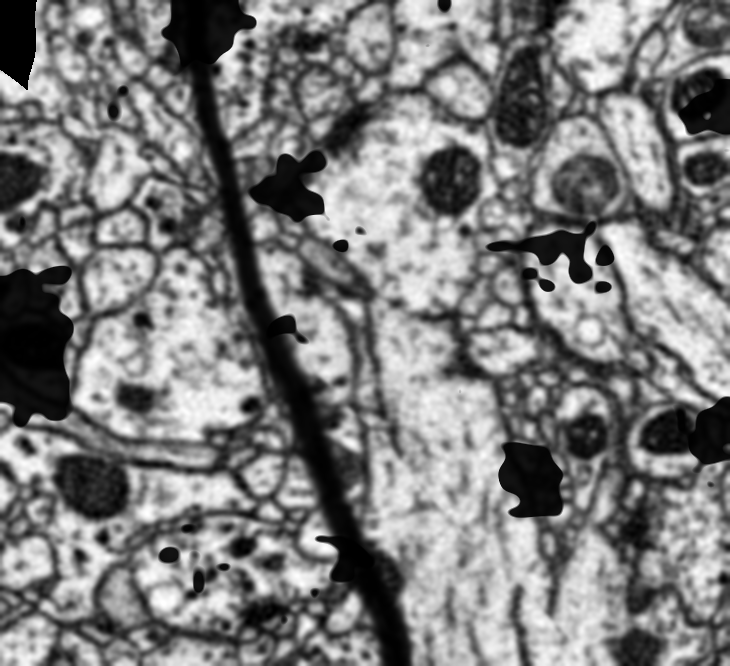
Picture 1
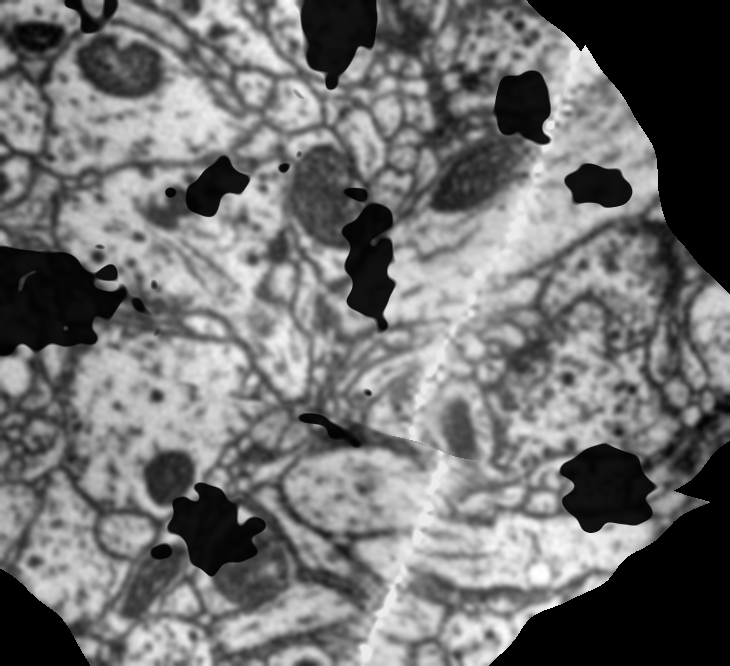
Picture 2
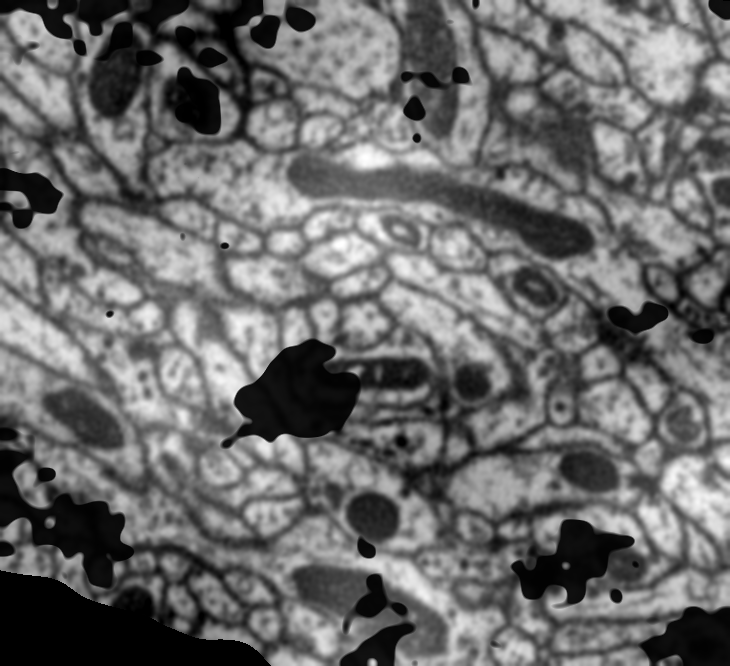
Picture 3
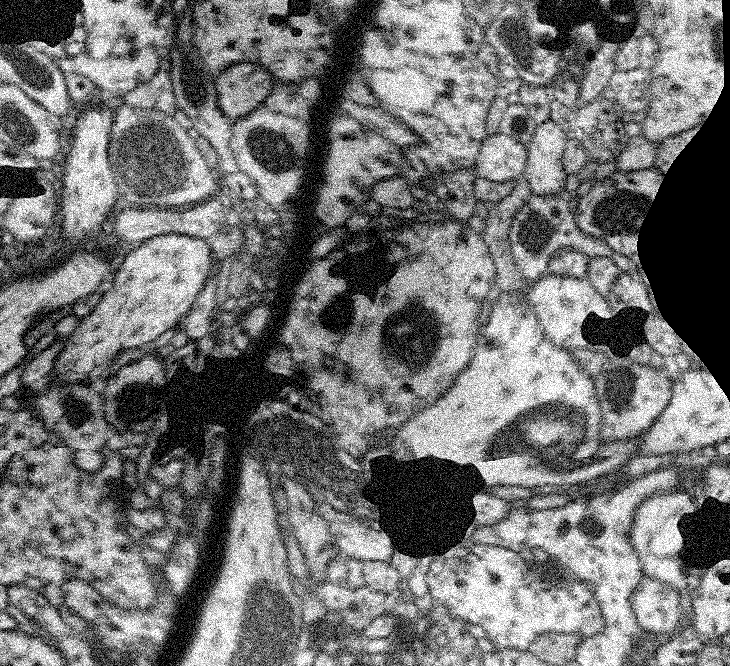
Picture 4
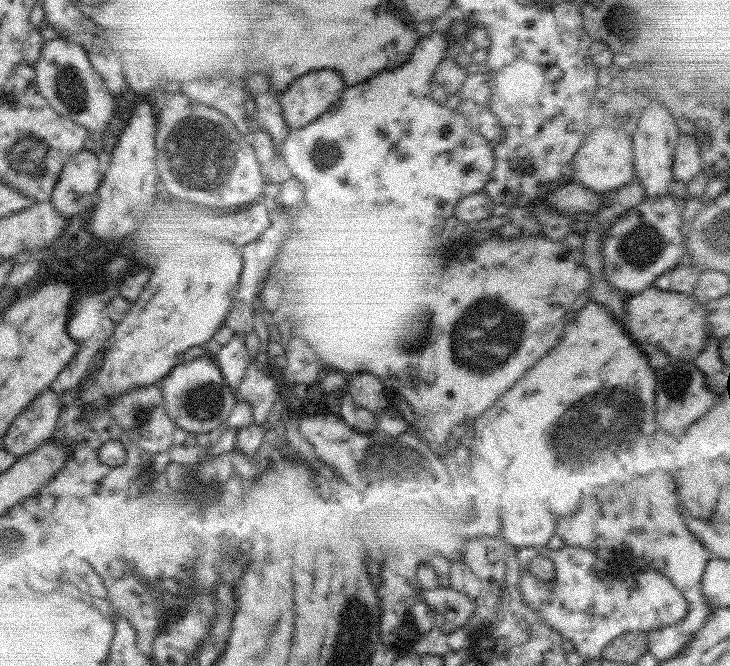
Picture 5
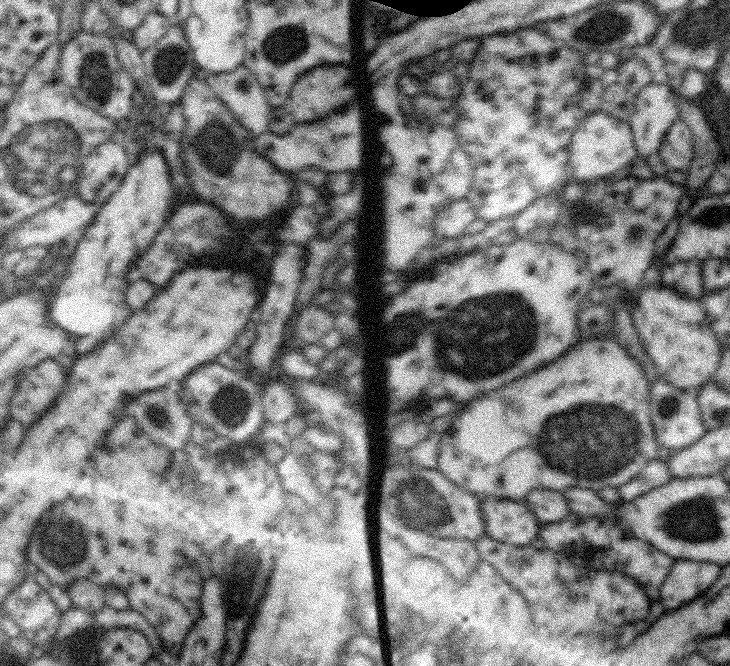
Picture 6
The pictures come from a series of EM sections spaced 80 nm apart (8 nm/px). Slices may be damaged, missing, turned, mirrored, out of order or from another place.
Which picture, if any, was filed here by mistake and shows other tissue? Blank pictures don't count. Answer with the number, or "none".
3

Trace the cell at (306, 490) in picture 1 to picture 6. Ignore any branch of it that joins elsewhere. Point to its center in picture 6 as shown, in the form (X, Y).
(514, 523)

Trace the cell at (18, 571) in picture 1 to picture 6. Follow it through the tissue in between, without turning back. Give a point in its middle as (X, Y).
(689, 580)

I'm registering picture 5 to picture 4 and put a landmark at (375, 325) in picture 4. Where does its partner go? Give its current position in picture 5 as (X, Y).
(448, 333)

